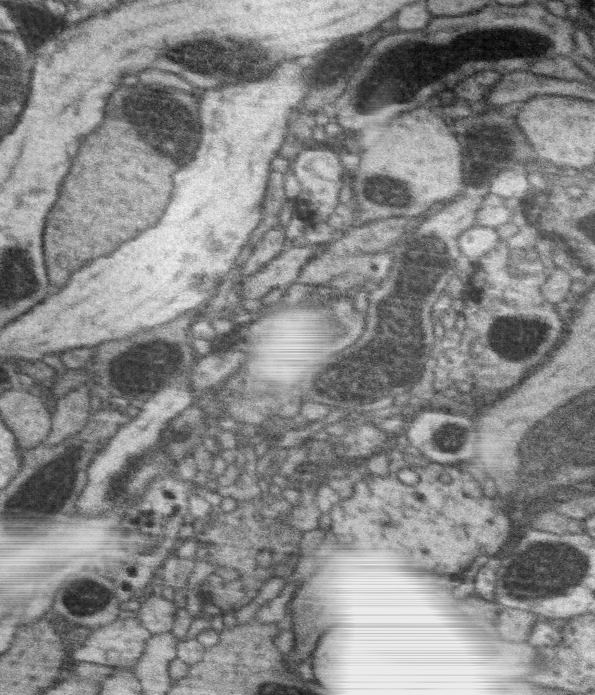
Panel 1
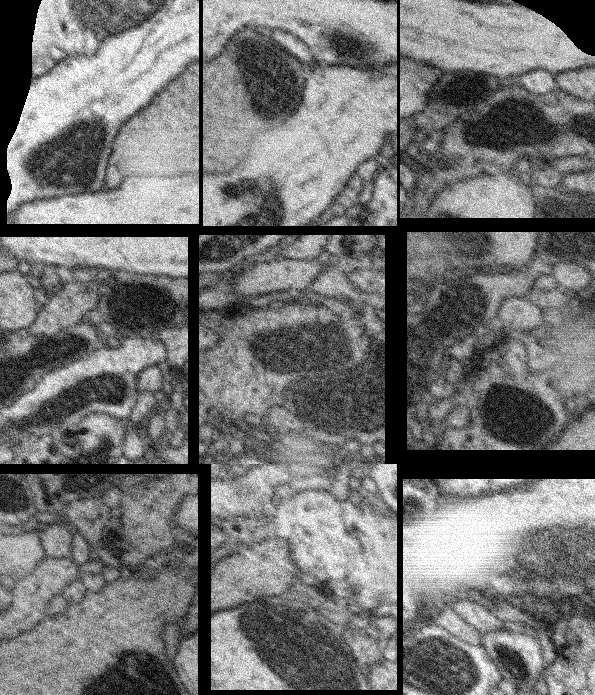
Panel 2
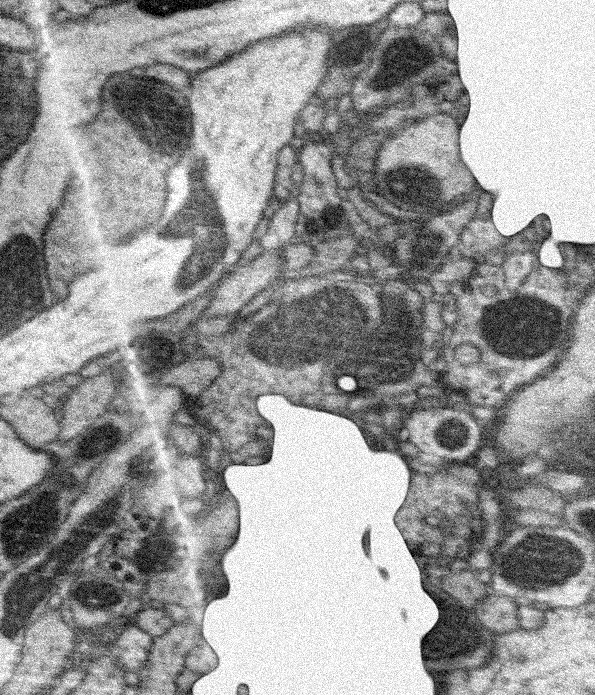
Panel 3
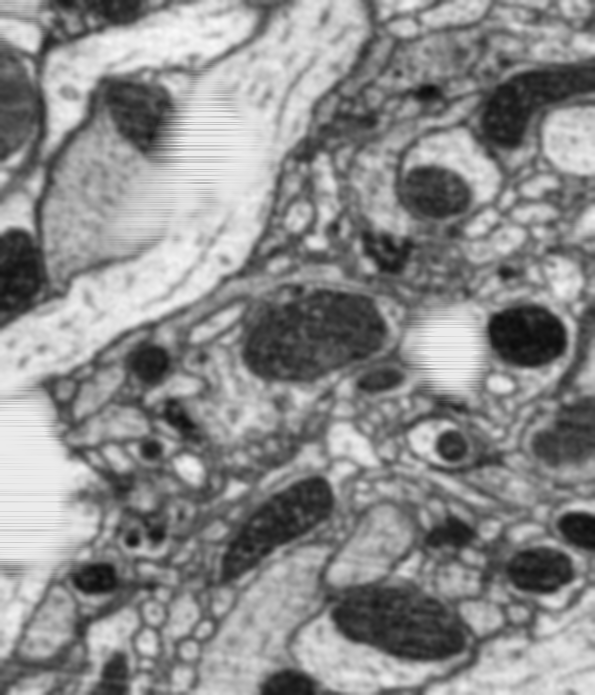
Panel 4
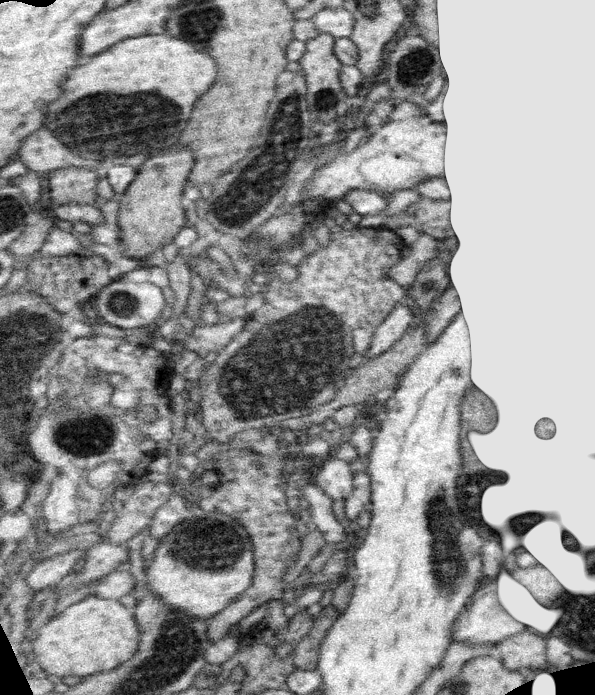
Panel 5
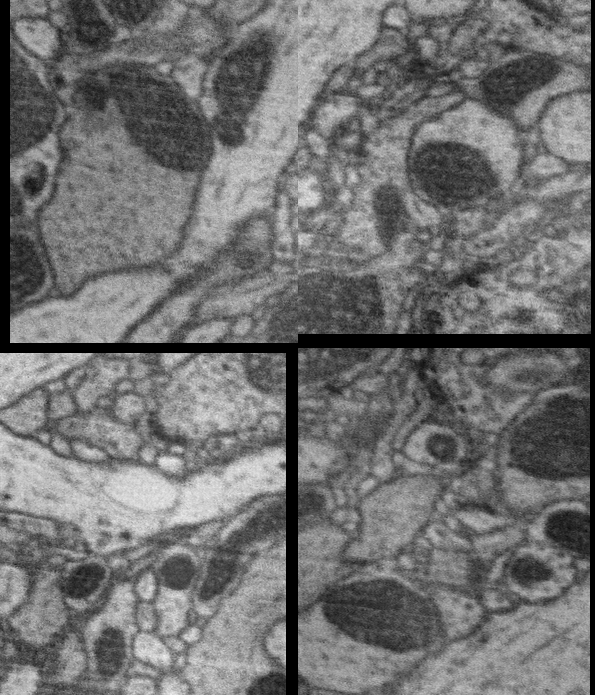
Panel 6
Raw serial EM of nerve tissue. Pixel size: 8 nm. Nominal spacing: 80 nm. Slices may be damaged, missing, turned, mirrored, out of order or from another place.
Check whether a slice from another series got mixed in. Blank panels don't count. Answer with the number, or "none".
none

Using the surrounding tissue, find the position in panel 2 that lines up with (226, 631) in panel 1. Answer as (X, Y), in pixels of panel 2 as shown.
(115, 587)

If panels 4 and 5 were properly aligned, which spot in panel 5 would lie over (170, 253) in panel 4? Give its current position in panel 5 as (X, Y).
(449, 395)

